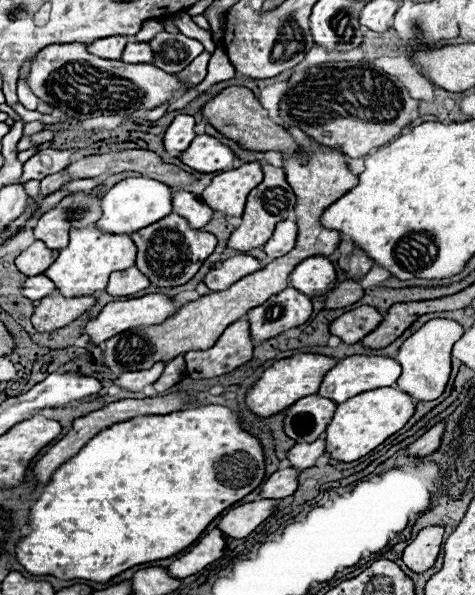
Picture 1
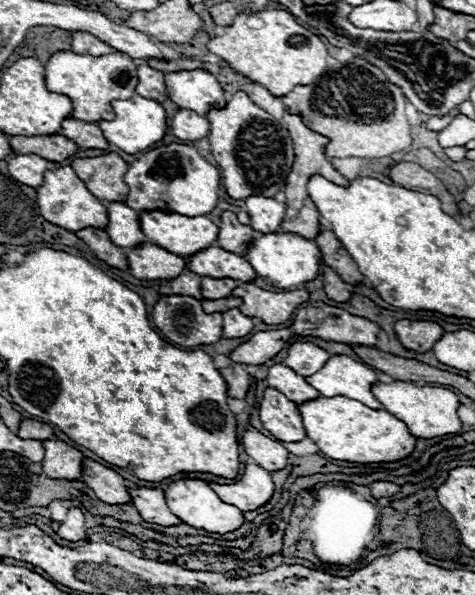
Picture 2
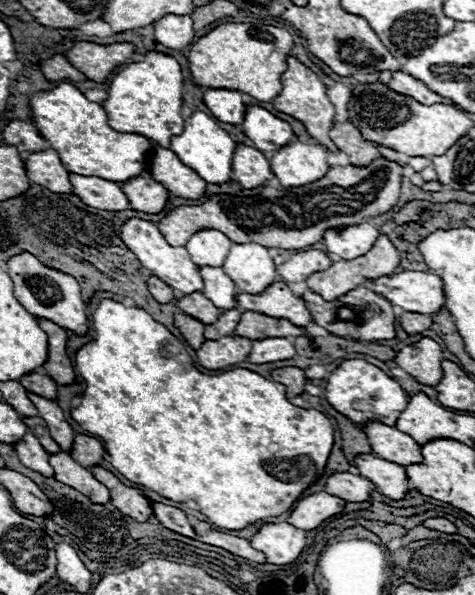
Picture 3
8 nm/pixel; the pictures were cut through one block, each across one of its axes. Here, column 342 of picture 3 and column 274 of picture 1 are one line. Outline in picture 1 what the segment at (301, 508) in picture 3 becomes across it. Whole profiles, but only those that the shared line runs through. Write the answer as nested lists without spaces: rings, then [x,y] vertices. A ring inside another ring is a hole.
[[[256,500],[242,504],[222,516],[216,528],[222,530],[228,538],[244,538],[274,512],[278,502],[280,500]]]

